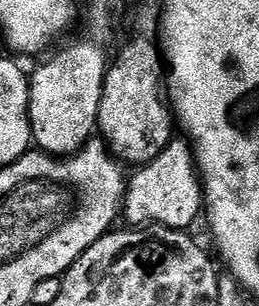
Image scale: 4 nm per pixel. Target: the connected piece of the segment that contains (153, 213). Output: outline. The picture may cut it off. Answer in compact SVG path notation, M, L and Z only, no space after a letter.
M174 140L169 147L155 160L140 167L137 174L128 179L125 187L125 200L123 203L123 218L133 228L140 228L150 224L166 226L172 230L190 229L189 225L203 214L203 191L201 179L193 160L193 152L185 140Z

